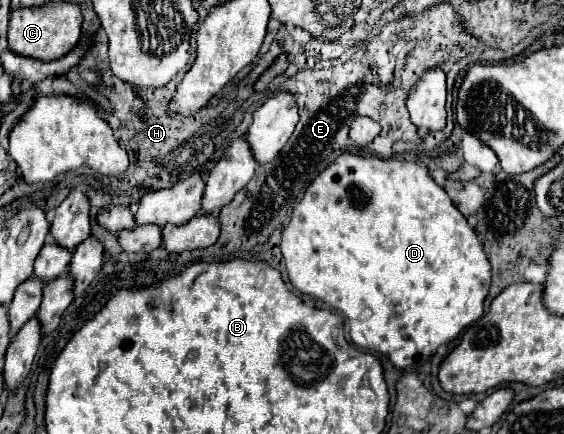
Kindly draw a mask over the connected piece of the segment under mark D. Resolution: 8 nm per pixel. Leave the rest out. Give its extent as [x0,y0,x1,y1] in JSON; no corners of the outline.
[280,152,490,370]

